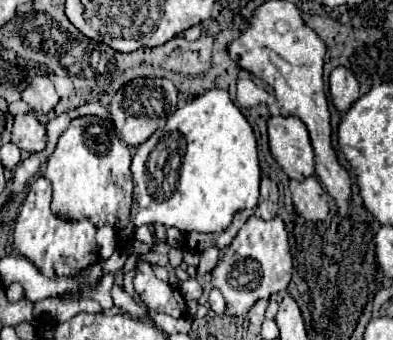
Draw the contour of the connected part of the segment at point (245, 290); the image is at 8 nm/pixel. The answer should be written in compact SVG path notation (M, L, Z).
M251 216L239 230L239 234L233 238L233 242L225 248L223 256L213 268L211 286L221 290L227 302L225 314L243 318L257 300L283 292L291 280L291 270L293 270L293 256L289 246L289 234L285 230L283 220L279 216L275 216L273 220Z

